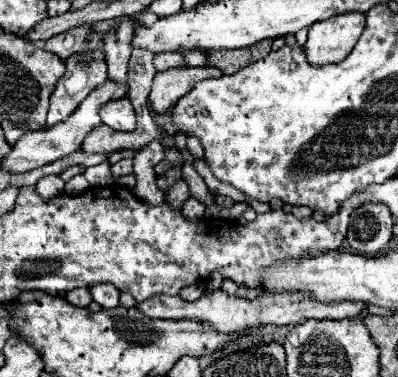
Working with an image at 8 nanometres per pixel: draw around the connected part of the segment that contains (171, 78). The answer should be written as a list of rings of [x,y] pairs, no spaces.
[[[214,67],[166,69],[162,73],[156,73],[148,101],[156,113],[164,113],[176,105],[176,99],[180,99],[188,91],[192,91],[192,87],[198,81],[204,81],[210,77],[220,77],[220,75],[224,75],[224,73]]]

